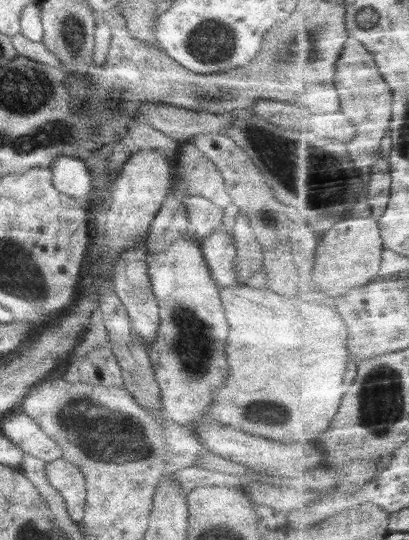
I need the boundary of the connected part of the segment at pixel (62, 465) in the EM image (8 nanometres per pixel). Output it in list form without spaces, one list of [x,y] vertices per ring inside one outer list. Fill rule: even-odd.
[[[58,458],[45,466],[49,484],[59,491],[73,522],[83,520],[85,515],[86,480],[83,471],[71,461]]]

